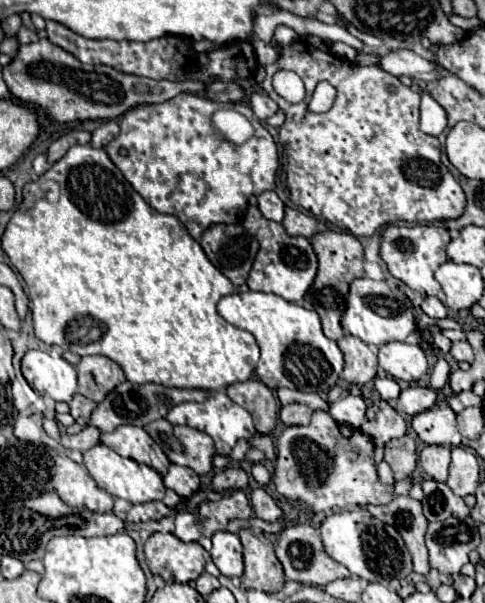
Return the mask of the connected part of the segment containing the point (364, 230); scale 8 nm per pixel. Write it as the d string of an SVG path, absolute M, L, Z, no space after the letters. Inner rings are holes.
M296 40L296 42L288 44L288 46L284 46L280 58L278 58L274 64L266 66L266 78L264 78L264 82L262 82L262 88L264 88L264 90L270 94L270 98L274 98L276 104L286 112L286 122L284 122L282 128L280 128L278 140L282 142L282 146L284 146L284 150L286 150L286 156L288 156L286 188L288 188L290 200L292 200L296 206L300 206L300 208L304 208L304 210L316 214L318 218L324 218L324 220L336 224L340 230L346 230L346 232L350 232L350 234L354 234L354 236L372 236L372 234L374 234L376 230L380 230L382 226L394 224L394 222L398 222L398 220L404 220L404 222L432 222L432 220L458 218L458 216L462 214L462 210L464 210L464 206L466 206L466 196L464 196L460 184L458 184L458 182L452 178L452 174L448 172L448 168L440 162L440 142L438 142L436 136L430 136L430 134L426 134L426 132L420 130L420 96L418 96L416 92L412 92L408 86L404 86L396 76L392 76L392 74L388 74L388 72L384 72L384 70L380 70L378 66L358 66L358 64L344 62L344 60L336 58L336 56L330 54L330 52L318 50L316 46L312 46L312 44L306 42L306 40ZM282 68L296 72L296 74L304 80L304 84L306 84L306 98L304 98L302 102L298 102L298 104L286 102L286 100L282 100L282 98L274 92L274 88L272 88L272 76L274 76L274 72L278 72L278 70L282 70ZM320 80L328 80L328 82L338 90L338 96L336 96L334 106L332 106L332 114L330 114L330 112L326 112L326 114L312 114L312 112L308 112L308 102L310 102L312 92L314 92L314 88L316 88L316 84L318 84ZM388 86L396 86L398 90L396 90L396 92L390 92Z

